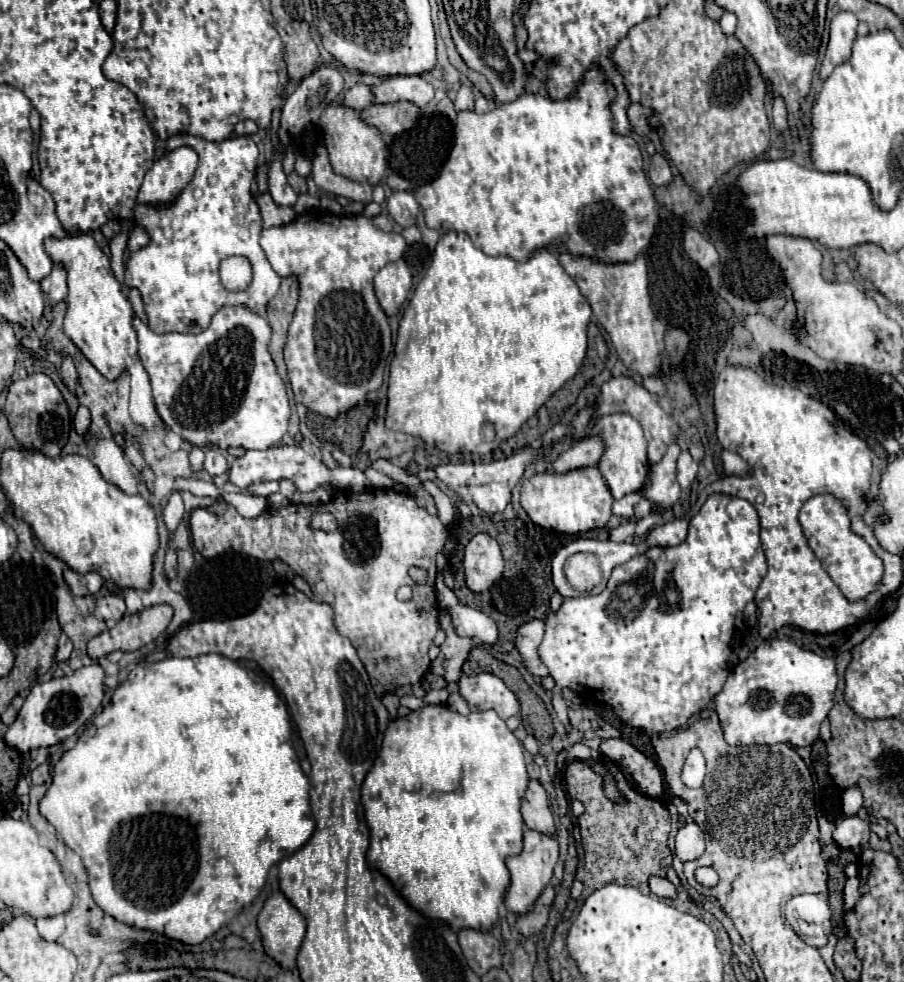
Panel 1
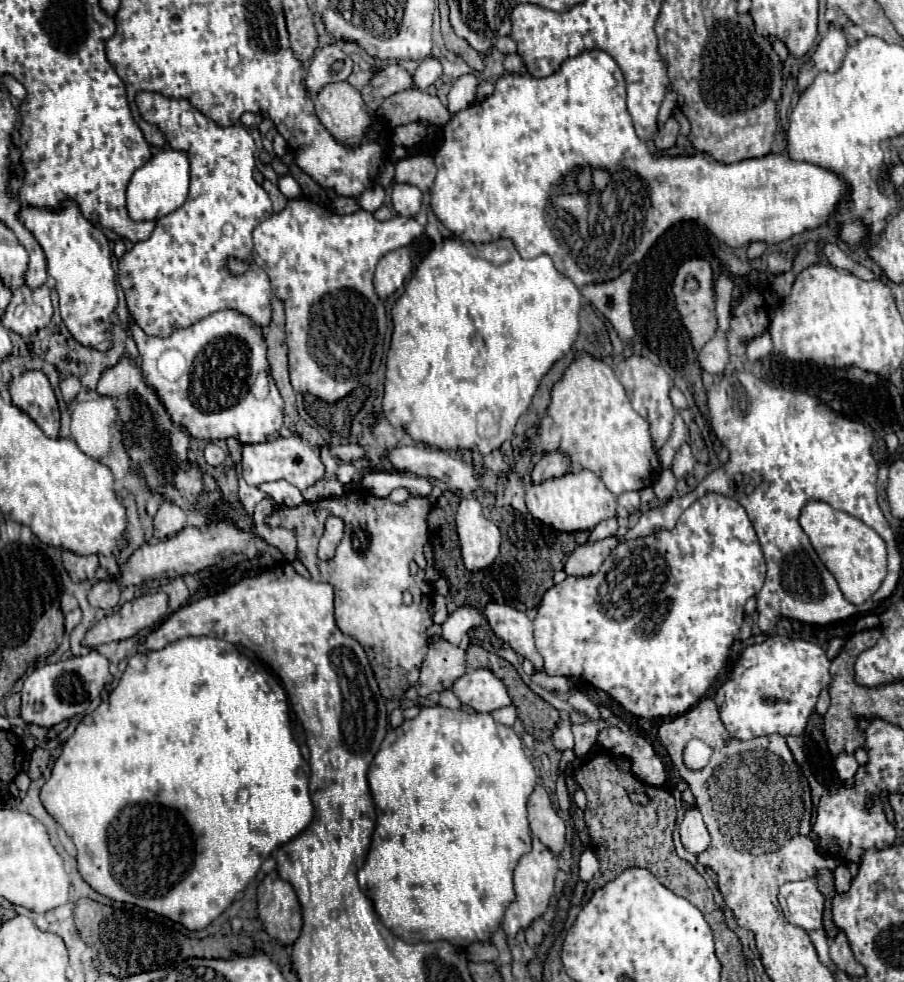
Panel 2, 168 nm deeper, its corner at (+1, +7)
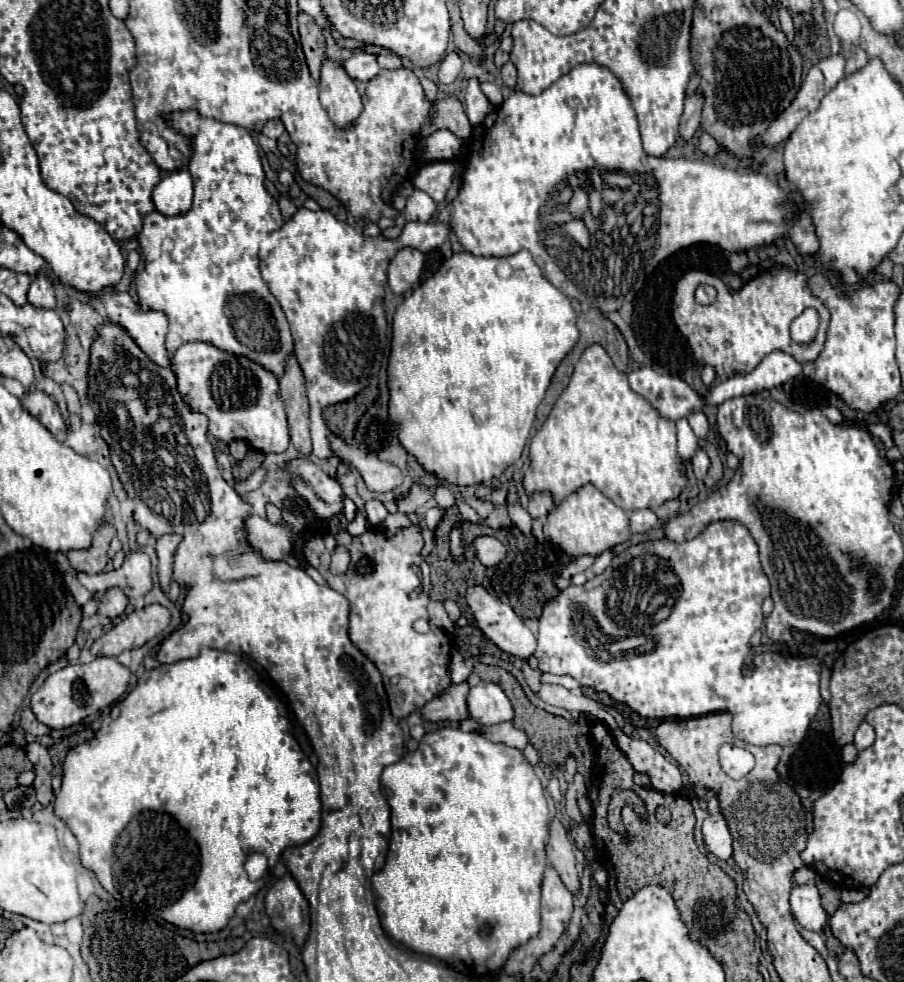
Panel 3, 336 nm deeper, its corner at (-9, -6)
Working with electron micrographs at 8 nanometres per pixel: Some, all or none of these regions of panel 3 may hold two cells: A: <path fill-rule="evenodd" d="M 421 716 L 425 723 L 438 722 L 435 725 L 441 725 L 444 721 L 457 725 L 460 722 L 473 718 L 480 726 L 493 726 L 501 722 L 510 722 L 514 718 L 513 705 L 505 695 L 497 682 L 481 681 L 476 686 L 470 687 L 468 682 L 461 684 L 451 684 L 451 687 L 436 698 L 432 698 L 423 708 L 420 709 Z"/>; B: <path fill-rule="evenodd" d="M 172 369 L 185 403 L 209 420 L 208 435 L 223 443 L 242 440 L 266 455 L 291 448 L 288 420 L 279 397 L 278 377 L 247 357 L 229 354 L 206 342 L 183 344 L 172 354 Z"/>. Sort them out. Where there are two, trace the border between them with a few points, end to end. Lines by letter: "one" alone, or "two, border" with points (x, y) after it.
A: two, border (470, 687), (465, 698), (470, 717)
B: one

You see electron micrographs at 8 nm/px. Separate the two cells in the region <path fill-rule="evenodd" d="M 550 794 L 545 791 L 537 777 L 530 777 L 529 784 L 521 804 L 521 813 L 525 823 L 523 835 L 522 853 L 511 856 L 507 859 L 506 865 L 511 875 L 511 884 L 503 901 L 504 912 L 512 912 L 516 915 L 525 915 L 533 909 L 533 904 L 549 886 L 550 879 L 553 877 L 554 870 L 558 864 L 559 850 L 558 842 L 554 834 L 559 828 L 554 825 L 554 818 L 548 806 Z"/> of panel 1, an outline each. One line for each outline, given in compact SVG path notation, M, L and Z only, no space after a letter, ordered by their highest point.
M530 777L529 784L521 804L521 813L525 827L546 836L554 837L559 828L554 825L554 818L548 806L550 794L545 791L537 777Z
M525 828L523 835L522 853L507 859L506 865L511 875L511 884L503 901L504 912L512 912L516 915L525 915L533 909L533 904L549 886L554 870L558 864L558 842L554 837L546 836L541 832L535 832Z

